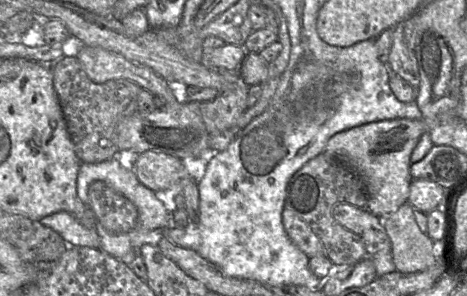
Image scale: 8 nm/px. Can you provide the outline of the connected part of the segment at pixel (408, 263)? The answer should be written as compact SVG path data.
M409 203L382 220L390 239L391 255L397 272L423 271L435 263L435 243L419 229Z

